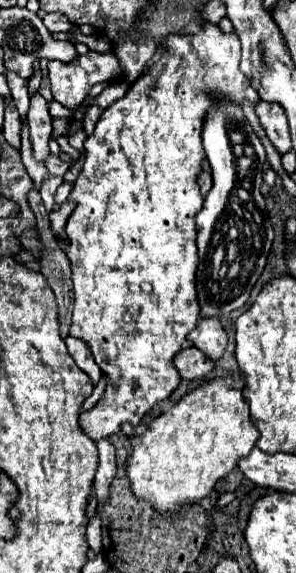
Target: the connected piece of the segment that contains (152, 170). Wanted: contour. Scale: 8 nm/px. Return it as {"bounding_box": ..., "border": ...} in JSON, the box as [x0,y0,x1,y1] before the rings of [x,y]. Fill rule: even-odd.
{"bounding_box":[67,21,259,441],"border":[[[209,21],[201,23],[201,29],[197,33],[169,33],[163,39],[165,45],[165,53],[161,55],[161,59],[149,67],[147,73],[143,73],[135,83],[131,83],[129,91],[125,93],[125,97],[121,97],[119,101],[111,103],[95,131],[87,137],[85,141],[85,163],[83,163],[83,171],[79,173],[73,191],[69,195],[69,201],[77,203],[69,221],[67,221],[67,237],[71,241],[71,245],[67,247],[67,257],[71,261],[71,279],[73,279],[73,291],[75,291],[75,309],[73,309],[73,323],[71,323],[71,335],[75,337],[83,337],[83,341],[87,341],[87,345],[91,345],[91,351],[95,355],[97,365],[103,369],[103,373],[109,377],[105,395],[99,399],[99,403],[91,409],[81,413],[79,417],[79,427],[83,429],[83,433],[87,437],[91,437],[93,441],[99,441],[103,437],[111,437],[115,433],[119,433],[121,423],[131,423],[137,425],[141,421],[141,417],[159,401],[167,399],[171,395],[171,391],[179,385],[179,373],[173,367],[173,357],[187,349],[191,343],[187,341],[187,333],[191,329],[195,329],[197,321],[199,321],[199,303],[197,303],[197,291],[195,291],[195,271],[197,271],[199,258],[196,243],[196,222],[195,217],[197,211],[203,207],[203,197],[199,193],[199,175],[203,173],[203,161],[205,157],[205,149],[203,149],[203,123],[205,117],[209,113],[211,107],[215,107],[221,101],[229,101],[229,103],[237,103],[243,105],[245,101],[249,101],[251,105],[259,103],[259,95],[255,93],[255,87],[251,83],[251,79],[239,71],[239,55],[241,55],[241,41],[239,37],[231,31],[231,33],[223,33],[219,25],[213,25]]]}

